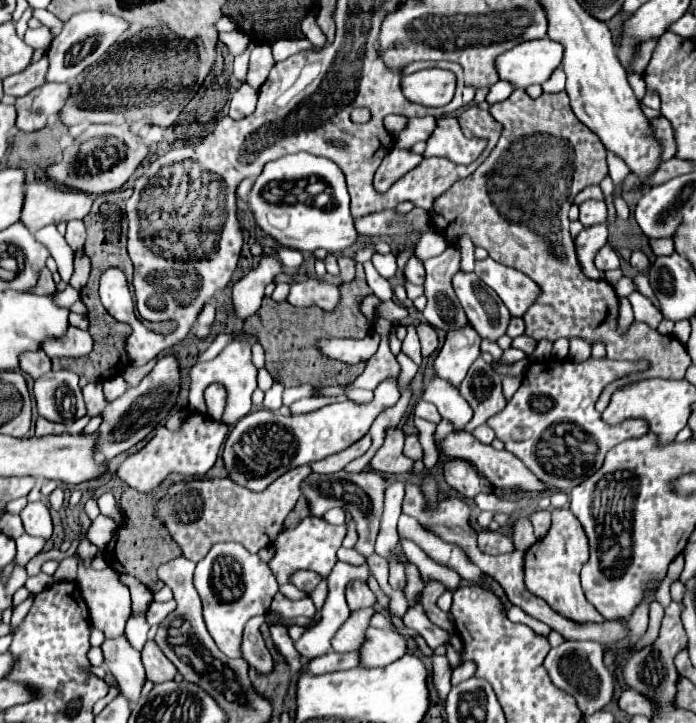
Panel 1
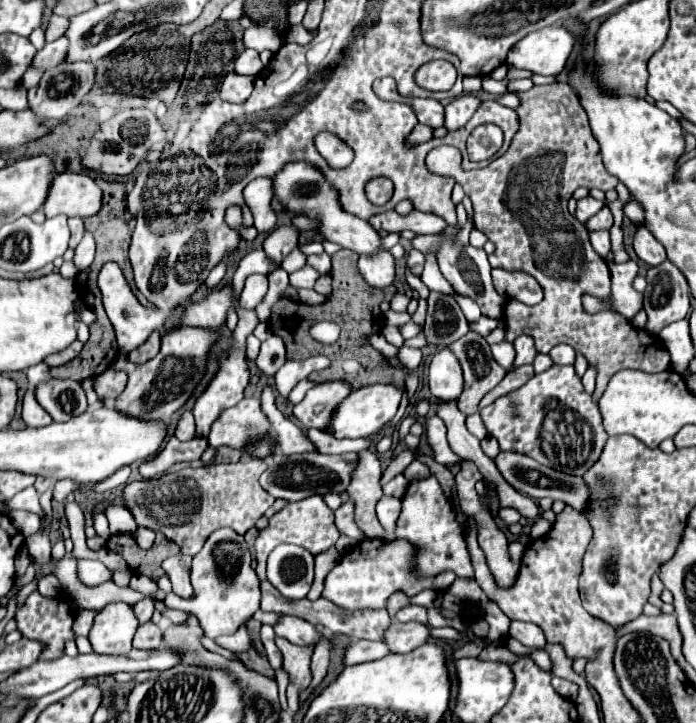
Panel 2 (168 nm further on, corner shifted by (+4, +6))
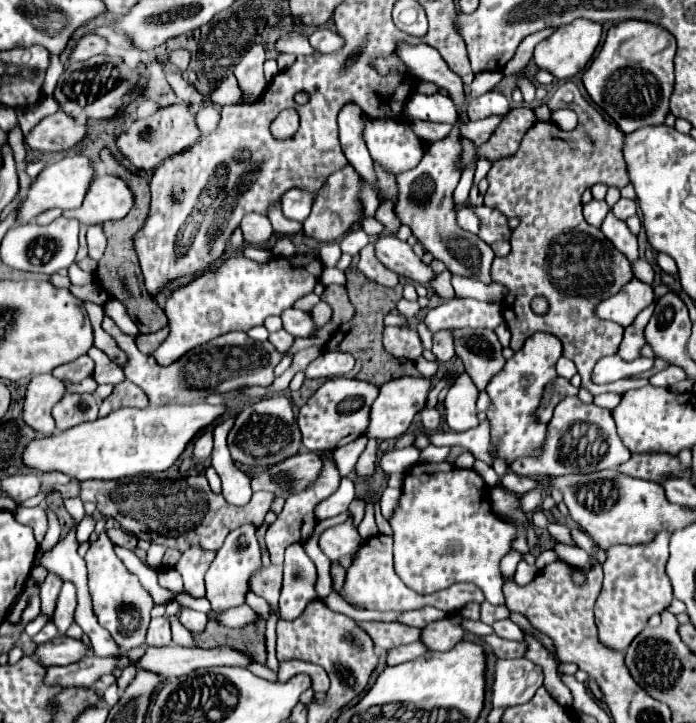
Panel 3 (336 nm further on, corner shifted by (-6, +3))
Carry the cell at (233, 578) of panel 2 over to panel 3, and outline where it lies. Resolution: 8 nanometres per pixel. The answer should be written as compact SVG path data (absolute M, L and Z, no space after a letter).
M245 524L235 528L227 538L225 544L217 550L217 556L207 570L205 584L207 584L207 600L211 602L215 612L227 610L231 606L241 606L245 602L245 594L249 592L249 576L261 566L261 548L255 538L255 526Z

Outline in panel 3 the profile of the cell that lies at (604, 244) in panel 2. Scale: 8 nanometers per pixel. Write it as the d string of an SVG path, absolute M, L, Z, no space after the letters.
M607 214L607 218L601 224L601 232L615 244L617 250L623 250L629 262L635 262L637 256L637 236L631 234L631 230L627 228L627 224L619 218L615 218L615 214Z

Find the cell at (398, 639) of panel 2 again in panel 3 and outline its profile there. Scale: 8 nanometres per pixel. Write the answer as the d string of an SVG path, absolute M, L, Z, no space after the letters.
M453 614L453 616L447 616L443 620L431 622L429 626L423 628L421 640L425 642L425 646L429 650L447 652L447 650L451 650L455 644L459 644L463 640L465 628L461 626L461 622L463 622L461 614Z

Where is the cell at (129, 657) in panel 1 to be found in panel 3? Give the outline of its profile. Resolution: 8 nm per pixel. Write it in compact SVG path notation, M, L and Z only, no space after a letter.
M101 532L97 540L91 544L89 552L85 554L87 562L87 584L89 594L93 600L93 610L99 620L99 624L111 632L113 640L119 642L117 646L125 652L131 648L137 648L145 642L145 632L151 620L151 608L155 606L151 594L141 586L135 574L131 574L123 562L117 558L113 550L113 542L109 540L107 532Z

